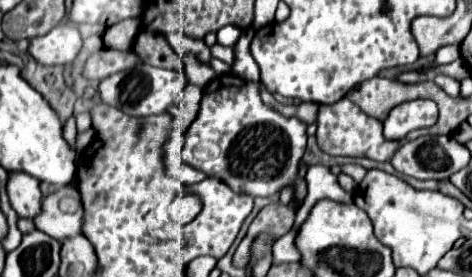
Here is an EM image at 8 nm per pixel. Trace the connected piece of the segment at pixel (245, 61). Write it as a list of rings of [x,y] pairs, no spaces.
[[[248,28],[246,32],[242,32],[238,44],[234,46],[236,62],[234,62],[232,70],[242,80],[258,80],[260,78],[258,66],[254,64],[254,58],[250,56],[250,40],[252,40],[252,36],[254,36],[254,28]]]

